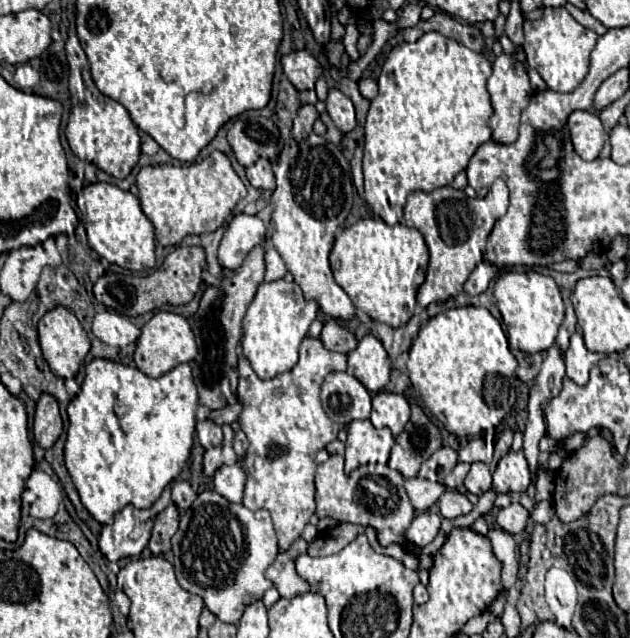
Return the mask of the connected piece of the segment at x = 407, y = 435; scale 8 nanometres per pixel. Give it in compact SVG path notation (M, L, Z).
M411 400L411 418L405 430L395 438L389 466L405 478L417 476L421 464L429 460L443 446L439 428L425 416L421 406Z

